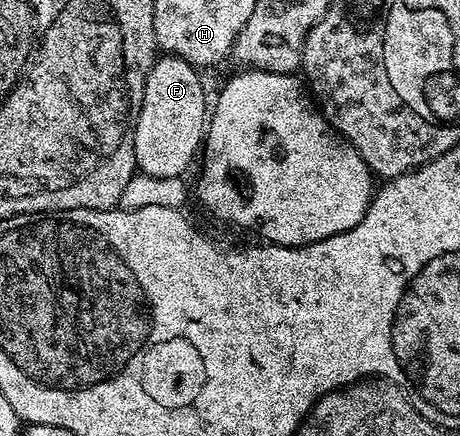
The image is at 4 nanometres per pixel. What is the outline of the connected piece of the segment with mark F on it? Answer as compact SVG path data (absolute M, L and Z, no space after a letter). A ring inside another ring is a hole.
M174 57L156 58L151 66L149 77L145 81L145 93L141 101L141 113L135 126L135 166L140 172L149 177L183 177L186 176L187 166L196 162L205 142L205 132L209 122L209 99L203 88L200 72L192 63Z

